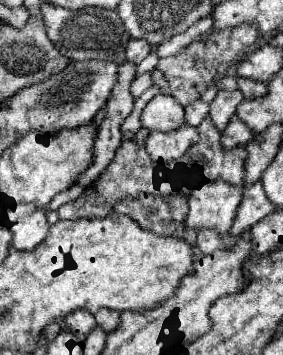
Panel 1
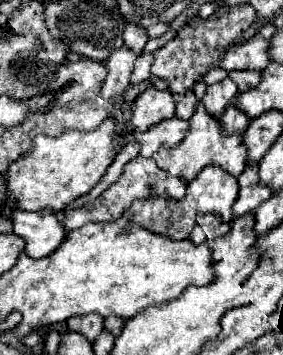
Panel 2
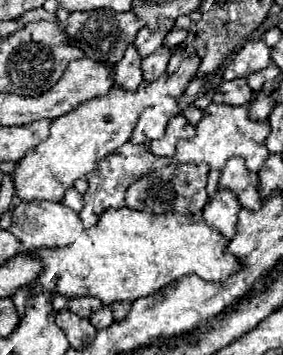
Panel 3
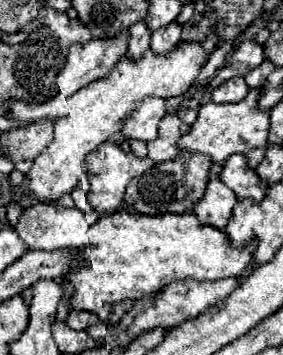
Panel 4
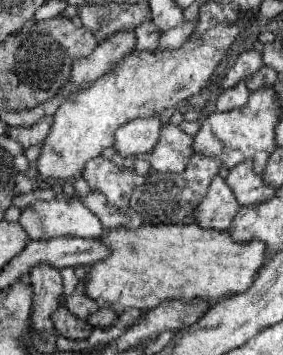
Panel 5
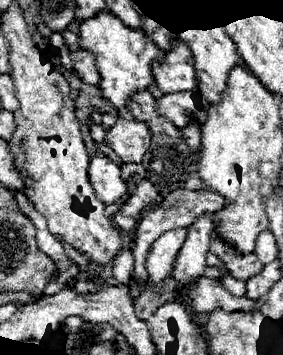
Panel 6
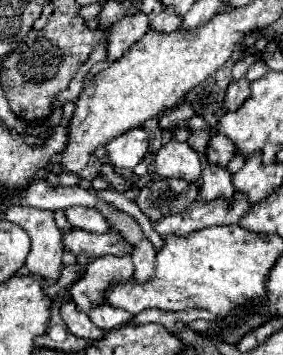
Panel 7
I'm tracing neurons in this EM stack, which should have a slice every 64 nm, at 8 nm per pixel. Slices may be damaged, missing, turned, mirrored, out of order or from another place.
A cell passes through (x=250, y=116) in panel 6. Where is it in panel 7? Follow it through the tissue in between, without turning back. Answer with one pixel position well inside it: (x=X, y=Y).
(x=222, y=269)

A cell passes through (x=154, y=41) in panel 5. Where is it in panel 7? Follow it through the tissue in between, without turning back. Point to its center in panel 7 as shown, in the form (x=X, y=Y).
(x=166, y=21)

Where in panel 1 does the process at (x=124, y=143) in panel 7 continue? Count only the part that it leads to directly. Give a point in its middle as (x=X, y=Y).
(x=165, y=113)

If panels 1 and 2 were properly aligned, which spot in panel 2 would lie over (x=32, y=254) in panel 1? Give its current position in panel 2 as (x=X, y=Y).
(x=39, y=262)

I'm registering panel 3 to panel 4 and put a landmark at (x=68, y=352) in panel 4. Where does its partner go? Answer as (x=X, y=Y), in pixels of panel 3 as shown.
(x=71, y=336)

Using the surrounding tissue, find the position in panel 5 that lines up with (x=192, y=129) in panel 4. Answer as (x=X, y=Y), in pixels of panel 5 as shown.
(x=193, y=138)

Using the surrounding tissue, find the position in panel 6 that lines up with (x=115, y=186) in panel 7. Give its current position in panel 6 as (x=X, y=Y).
(x=143, y=205)

